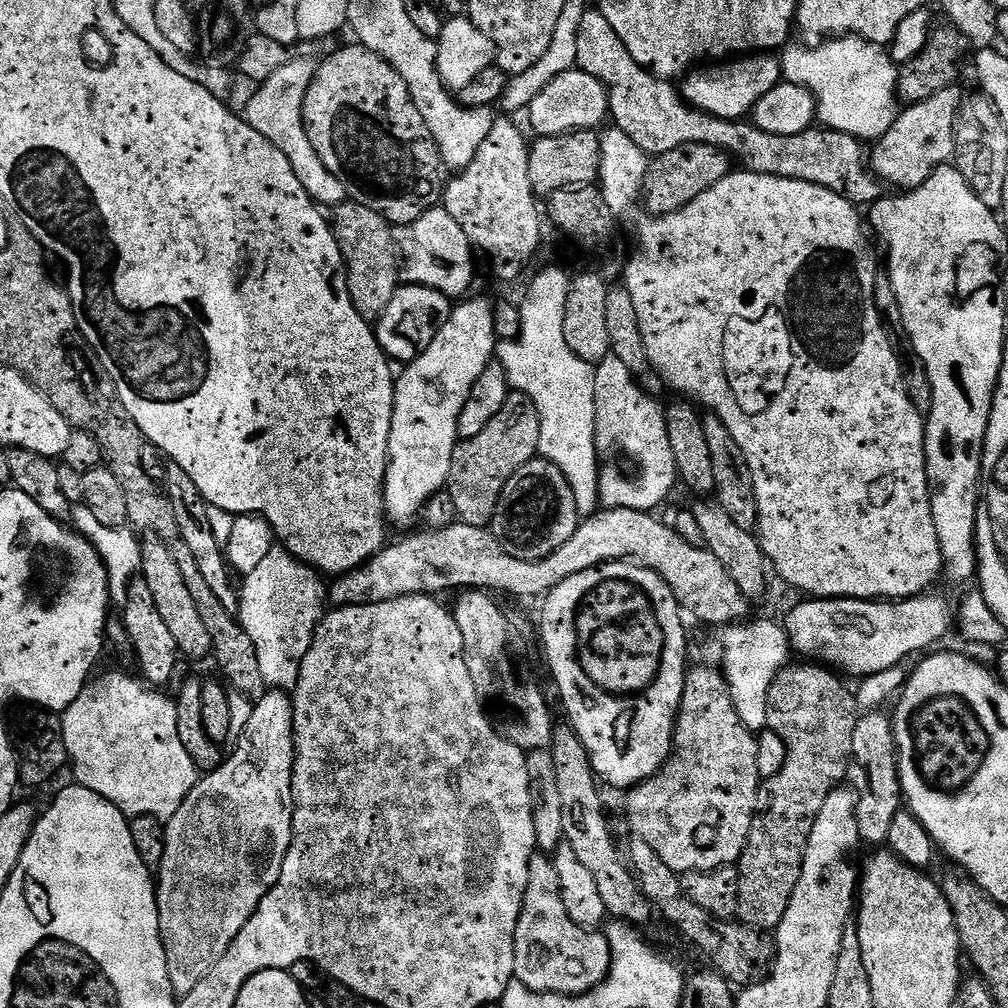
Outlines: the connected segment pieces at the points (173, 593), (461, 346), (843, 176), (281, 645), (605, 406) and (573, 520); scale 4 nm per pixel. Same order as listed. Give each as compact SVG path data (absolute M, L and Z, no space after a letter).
M148 536L141 543L139 571L142 573L146 586L150 586L150 594L154 594L154 606L158 606L158 614L162 614L162 622L166 622L166 630L170 630L170 635L174 637L177 653L181 657L207 657L212 651L210 634L206 631L206 625L202 623L202 617L198 614L198 606L194 606L194 598L182 579L182 572L178 570L174 556L157 536Z
M465 299L453 307L450 318L438 330L434 342L416 360L407 365L404 373L399 373L395 381L394 410L390 422L390 442L388 443L388 464L384 474L384 511L387 519L396 524L408 524L416 515L423 513L433 496L445 491L450 462L458 443L458 414L470 398L470 390L482 370L493 363L496 356L498 337L494 330L493 305L484 300Z
M599 10L585 11L577 32L577 60L575 67L581 72L598 78L608 90L608 111L610 120L649 157L655 158L670 150L678 150L683 144L709 144L721 148L729 157L741 160L743 167L754 174L766 174L778 178L794 178L802 182L814 182L814 186L826 186L826 190L834 190L846 202L857 206L871 206L885 195L886 185L872 171L869 153L865 141L850 134L842 134L833 128L813 126L802 130L802 134L766 134L766 130L756 127L752 122L723 120L692 107L678 91L675 83L660 79L653 72L647 72L634 58L630 58L630 50L622 46L622 40L614 34L610 22L606 22Z
M274 546L238 588L240 627L254 642L262 678L272 690L295 689L300 664L310 650L316 628L326 615L326 584L321 573L309 568L282 546Z
M611 354L604 357L599 364L595 365L594 371L596 373L596 385L594 386L594 406L596 407L596 447L601 453L604 452L621 452L624 456L629 456L630 459L636 463L636 468L640 471L640 477L637 480L627 480L622 473L616 468L605 467L600 474L600 503L604 508L625 508L626 510L638 510L639 512L652 512L656 507L667 498L672 492L672 487L677 487L678 477L676 474L676 463L674 462L674 454L668 445L668 423L664 420L663 411L657 410L652 412L652 400L646 393L640 392L640 388L635 384L633 373L628 371L626 362L622 362L616 356Z
M537 458L526 462L526 466L506 482L494 510L490 531L506 554L519 560L541 560L574 538L574 530L578 530L581 519L566 474L549 460Z

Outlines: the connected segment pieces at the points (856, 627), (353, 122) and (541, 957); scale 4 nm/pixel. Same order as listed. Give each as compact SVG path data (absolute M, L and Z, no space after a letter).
M921 594L909 596L906 600L891 602L879 600L834 600L831 598L804 598L788 612L782 624L782 632L793 653L801 652L801 657L812 662L819 662L845 677L863 678L873 676L882 670L890 670L894 666L904 664L907 656L915 652L923 653L931 649L948 632L948 606L942 596Z
M351 42L345 48L340 48L337 52L332 52L323 61L317 63L316 73L310 82L310 86L306 90L306 98L304 99L304 129L312 143L312 151L315 159L324 163L324 168L344 187L344 192L349 201L353 204L361 204L370 210L374 210L374 214L378 214L389 225L403 226L414 223L418 218L422 218L424 212L428 212L441 203L442 193L445 189L445 177L440 177L440 168L442 169L442 161L440 158L440 147L436 145L436 139L430 134L430 130L426 126L426 122L422 118L422 114L418 114L418 106L414 106L414 102L410 98L410 90L406 86L406 82L402 82L402 78L394 69L387 64L378 54L374 54L374 50L365 48L359 42Z
M540 870L533 871L532 880L528 883L528 893L524 895L522 914L514 934L515 979L535 992L549 992L559 996L581 996L591 988L597 988L607 978L612 969L612 947L603 931L589 930L578 926L566 914L566 903L562 902L562 893L555 878L550 878Z

